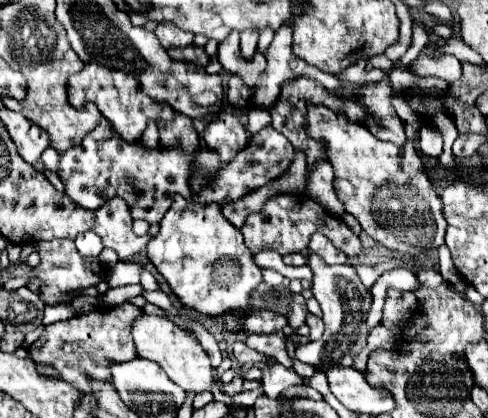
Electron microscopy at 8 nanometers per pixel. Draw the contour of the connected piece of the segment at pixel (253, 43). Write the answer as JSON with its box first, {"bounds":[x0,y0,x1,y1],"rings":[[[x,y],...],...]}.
{"bounds":[240,30,259,61],"rings":[[[252,30],[240,32],[240,51],[243,58],[251,61],[257,51],[259,33]]]}

